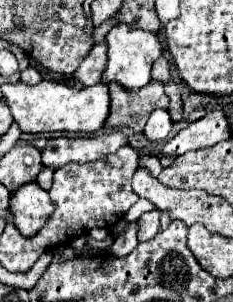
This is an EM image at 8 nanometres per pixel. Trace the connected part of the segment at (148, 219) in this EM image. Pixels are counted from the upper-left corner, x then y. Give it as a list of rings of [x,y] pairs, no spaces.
[[[158,210],[146,212],[146,214],[140,218],[138,240],[140,240],[140,242],[146,242],[146,240],[154,238],[158,232],[160,232],[160,212],[158,212]]]

